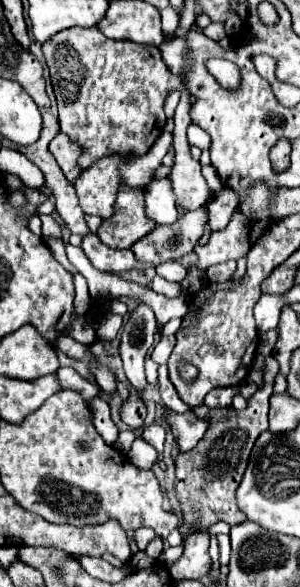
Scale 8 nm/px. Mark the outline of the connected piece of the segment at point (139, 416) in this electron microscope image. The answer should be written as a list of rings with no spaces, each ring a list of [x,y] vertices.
[[[133,391],[133,395],[123,402],[121,420],[132,428],[141,428],[144,426],[146,411],[142,398]]]

